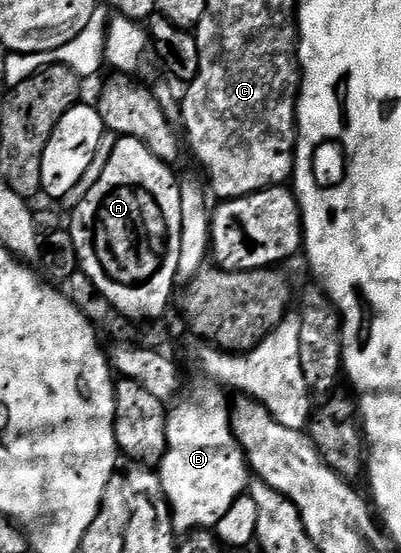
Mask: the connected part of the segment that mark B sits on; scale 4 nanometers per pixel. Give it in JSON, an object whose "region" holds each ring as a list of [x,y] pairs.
{"region":[[[195,391],[182,400],[167,413],[167,452],[157,471],[167,501],[171,504],[171,521],[175,531],[186,534],[196,530],[211,530],[219,525],[229,506],[233,506],[233,502],[237,502],[248,491],[249,465],[247,455],[231,429],[231,409],[225,400],[197,400]]]}

